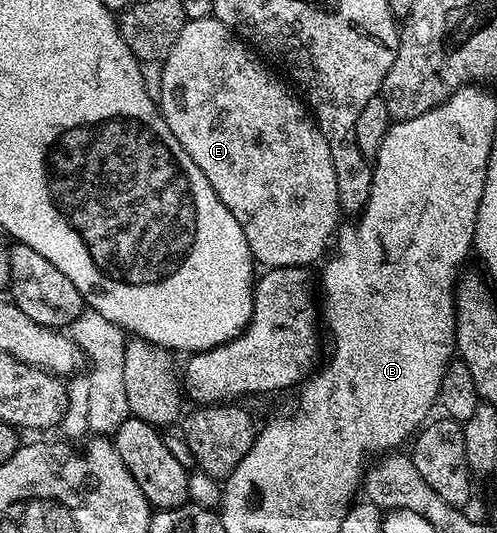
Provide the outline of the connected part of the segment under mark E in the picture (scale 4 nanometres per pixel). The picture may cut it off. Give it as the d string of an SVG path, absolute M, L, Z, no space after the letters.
M215 16L188 20L182 26L182 34L178 34L178 42L174 42L174 50L170 50L168 57L162 61L164 68L158 107L164 116L166 126L170 126L174 138L178 138L182 150L186 150L194 166L198 166L198 170L206 174L210 186L214 186L214 194L218 194L226 210L230 210L230 214L238 218L238 226L242 226L242 234L246 234L246 242L252 251L253 261L257 265L264 264L260 266L265 269L281 268L282 266L294 266L295 268L312 266L316 259L319 261L329 251L330 241L337 235L338 225L341 223L339 220L342 219L338 182L334 178L334 162L330 162L330 146L326 146L326 138L322 138L322 130L310 115L305 101L283 79L280 81L278 77L271 76L259 62L261 63L250 51L249 45Z

